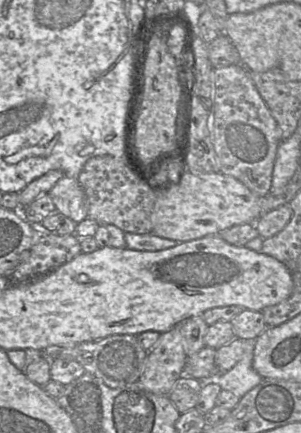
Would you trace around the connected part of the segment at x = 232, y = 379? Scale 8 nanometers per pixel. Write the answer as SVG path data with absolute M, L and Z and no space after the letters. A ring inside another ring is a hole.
M242 339L242 342L241 359L230 370L216 376L216 383L223 390L231 391L239 398L263 381L262 376L253 368L256 339Z

